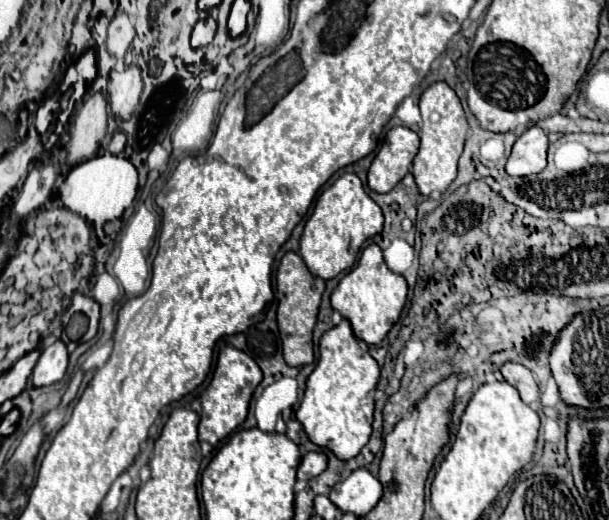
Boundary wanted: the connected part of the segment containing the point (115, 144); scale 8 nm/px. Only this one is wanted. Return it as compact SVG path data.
M117 130L109 142L109 152L111 154L121 154L125 148L125 134L121 130Z

